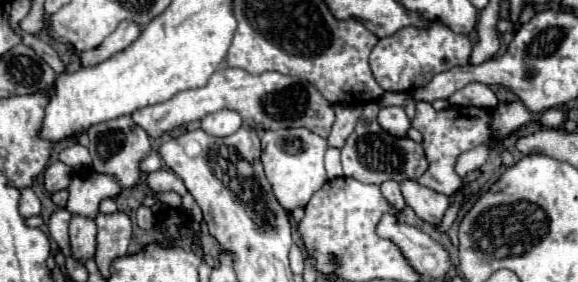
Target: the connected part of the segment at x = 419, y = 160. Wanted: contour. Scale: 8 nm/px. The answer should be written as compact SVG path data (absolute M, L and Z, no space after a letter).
M377 103L365 105L355 131L347 137L341 149L343 175L353 177L361 183L375 183L375 185L381 185L383 181L389 181L389 179L397 183L405 179L419 179L419 175L423 175L423 171L427 169L427 159L423 155L421 145L411 141L409 137L395 137L387 133L377 123L377 109L379 109Z

